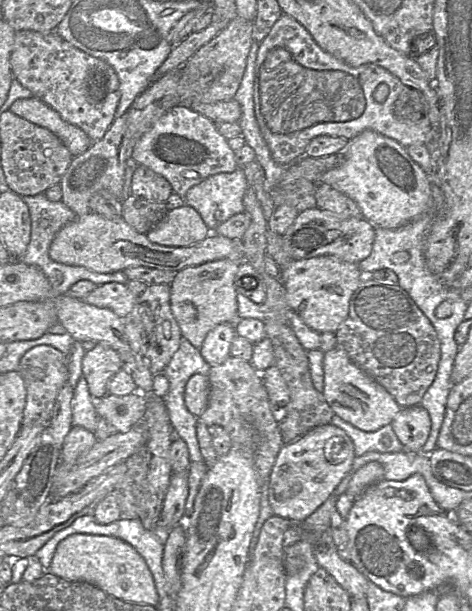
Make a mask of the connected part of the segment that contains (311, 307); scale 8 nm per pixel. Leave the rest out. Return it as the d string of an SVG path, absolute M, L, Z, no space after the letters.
M324 255L307 259L293 259L278 277L284 285L288 307L294 310L313 330L335 333L347 318L352 294L364 275L358 263Z

